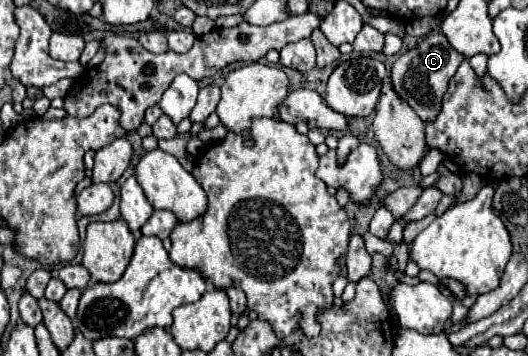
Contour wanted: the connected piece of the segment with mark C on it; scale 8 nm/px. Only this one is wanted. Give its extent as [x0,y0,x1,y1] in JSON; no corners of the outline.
[392,33,464,121]

